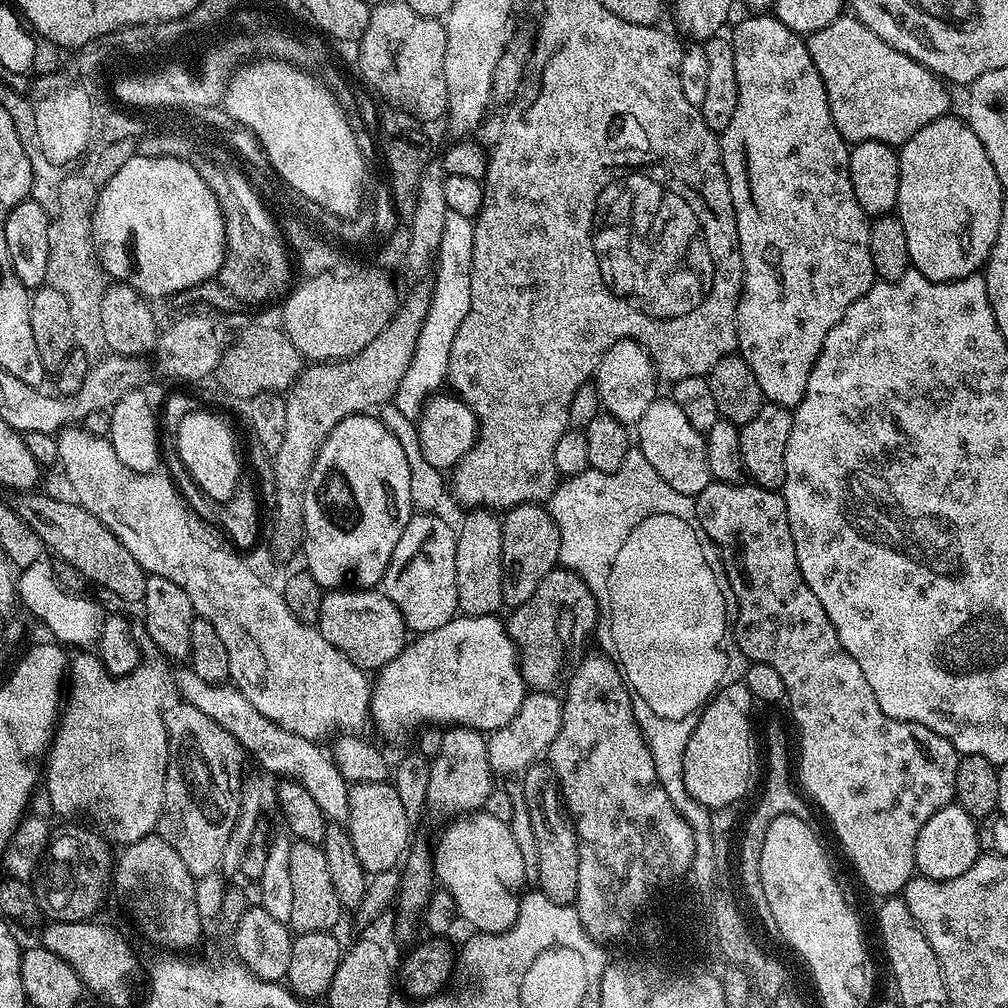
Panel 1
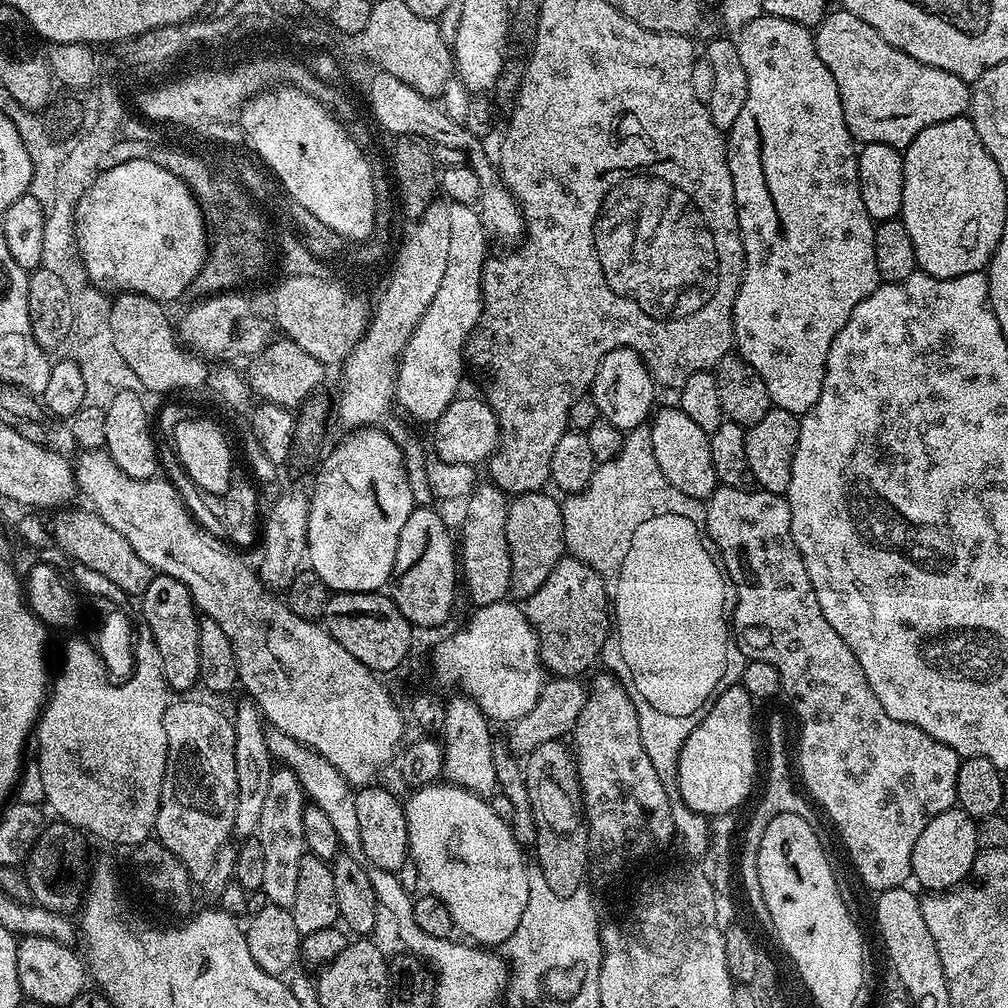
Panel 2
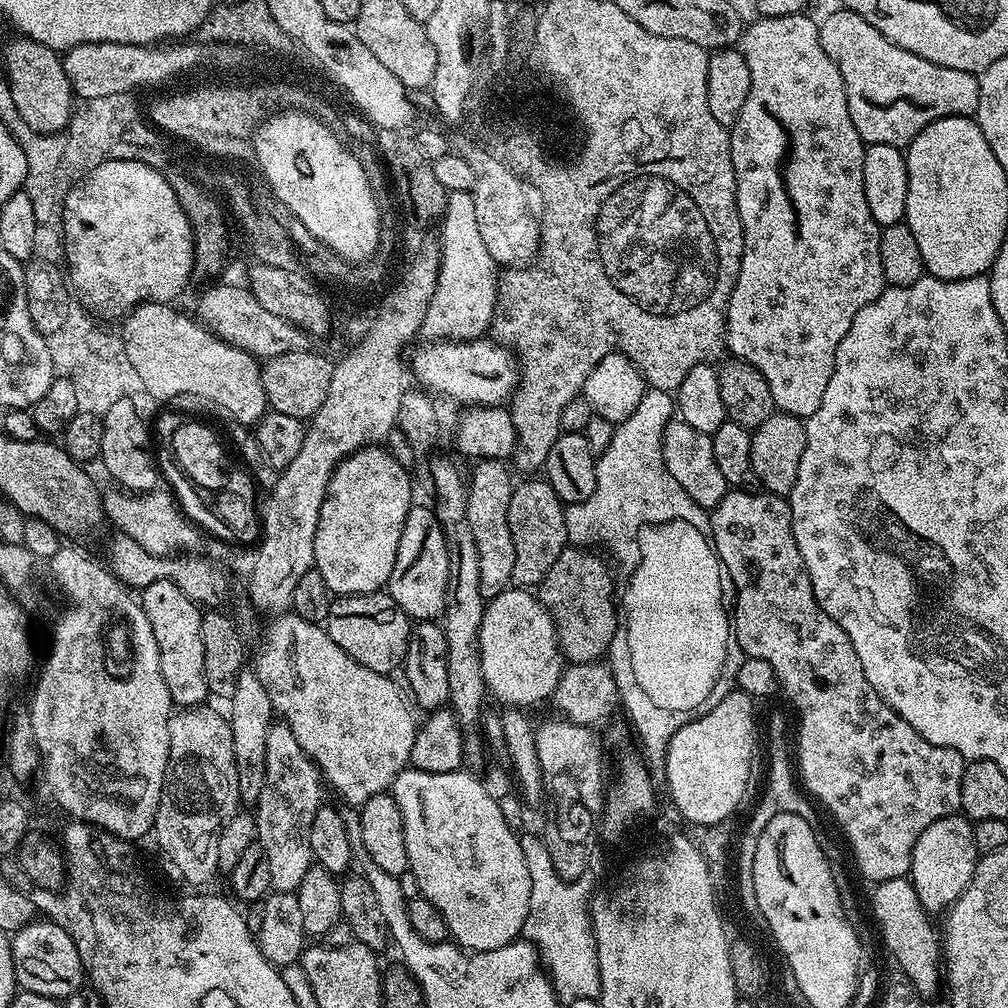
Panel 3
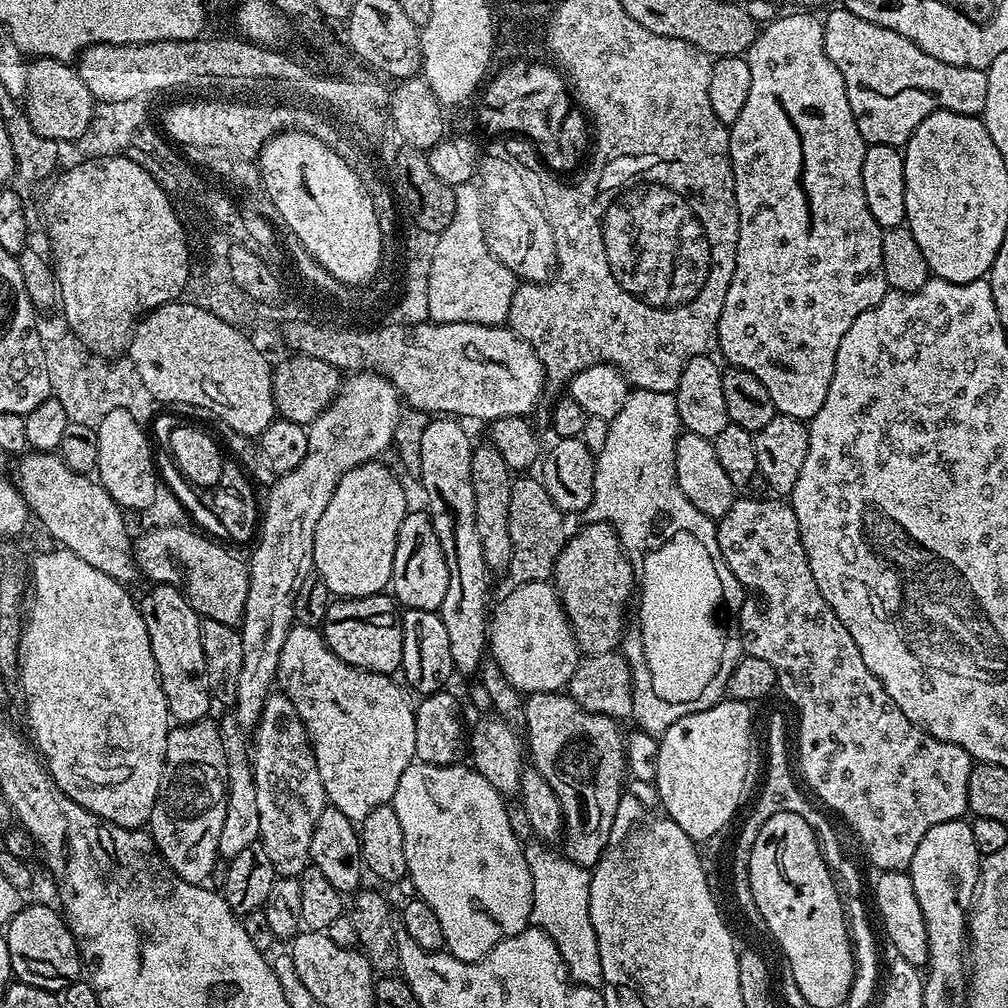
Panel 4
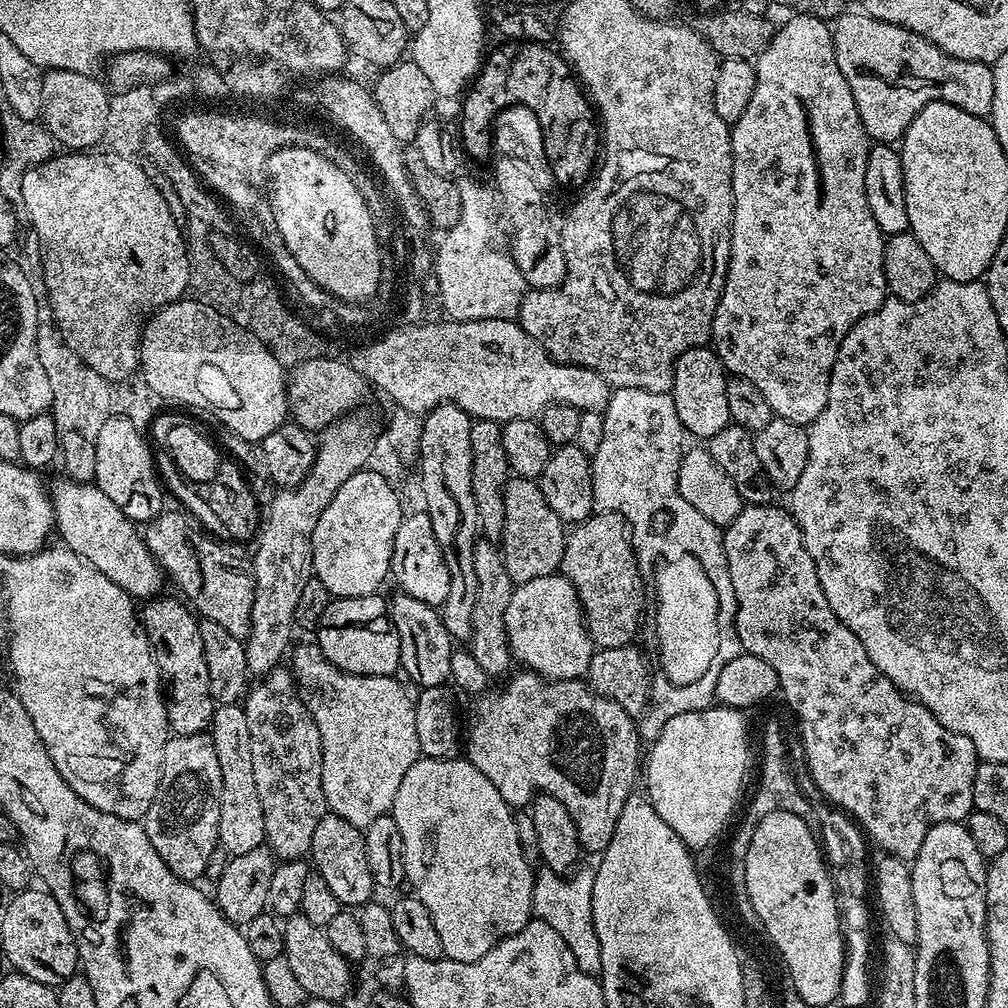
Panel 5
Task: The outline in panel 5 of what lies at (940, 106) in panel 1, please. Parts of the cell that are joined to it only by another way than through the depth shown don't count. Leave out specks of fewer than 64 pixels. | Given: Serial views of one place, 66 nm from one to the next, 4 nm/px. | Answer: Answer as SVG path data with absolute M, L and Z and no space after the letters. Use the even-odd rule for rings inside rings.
M842 11L831 25L834 58L838 62L838 70L842 70L842 78L846 78L850 86L850 94L854 94L854 102L858 106L862 126L873 141L899 141L910 126L910 122L914 122L918 110L922 110L922 106L930 102L950 102L966 110L966 114L975 116L987 117L991 113L994 106L992 65L959 60L946 54L926 38L914 34L909 28L894 26L890 22L882 22L863 11L855 11Z

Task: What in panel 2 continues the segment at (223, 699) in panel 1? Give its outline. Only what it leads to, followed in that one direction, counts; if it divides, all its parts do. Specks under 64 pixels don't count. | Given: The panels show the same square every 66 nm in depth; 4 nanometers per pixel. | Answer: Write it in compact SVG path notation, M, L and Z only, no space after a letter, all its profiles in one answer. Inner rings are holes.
M275 730L269 731L268 750L273 761L279 762L285 769L292 771L297 776L298 782L304 788L305 797L308 797L316 808L329 815L345 855L354 858L355 861L367 863L365 851L361 846L362 838L359 833L356 792L353 785L348 784L342 774L335 770L330 762L318 755L313 748L298 743L297 740L286 734Z

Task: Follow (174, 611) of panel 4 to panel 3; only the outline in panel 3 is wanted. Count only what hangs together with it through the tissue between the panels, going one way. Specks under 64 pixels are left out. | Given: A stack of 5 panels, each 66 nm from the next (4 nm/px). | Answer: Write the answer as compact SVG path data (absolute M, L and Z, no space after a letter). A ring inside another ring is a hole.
M173 580L150 582L139 593L138 603L150 621L154 630L154 638L158 642L160 669L166 682L166 690L170 690L173 705L181 709L195 708L209 699L210 693L204 677L202 662L202 608L195 604Z

